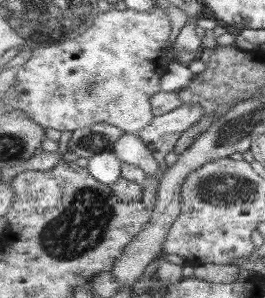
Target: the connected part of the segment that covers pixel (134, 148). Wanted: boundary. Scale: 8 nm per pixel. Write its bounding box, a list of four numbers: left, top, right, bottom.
[115,134,162,180]

